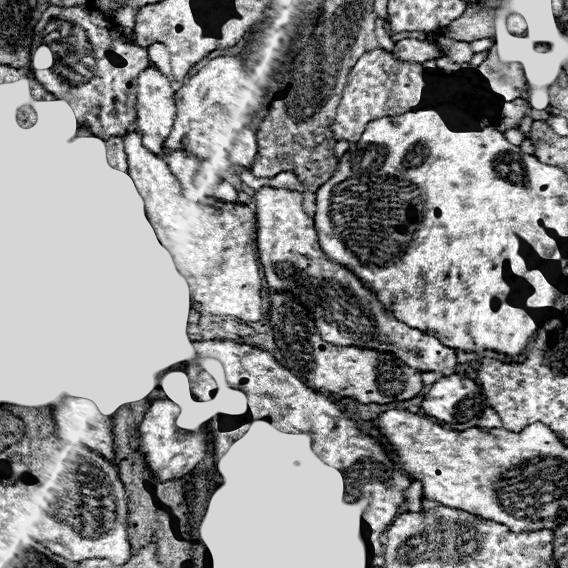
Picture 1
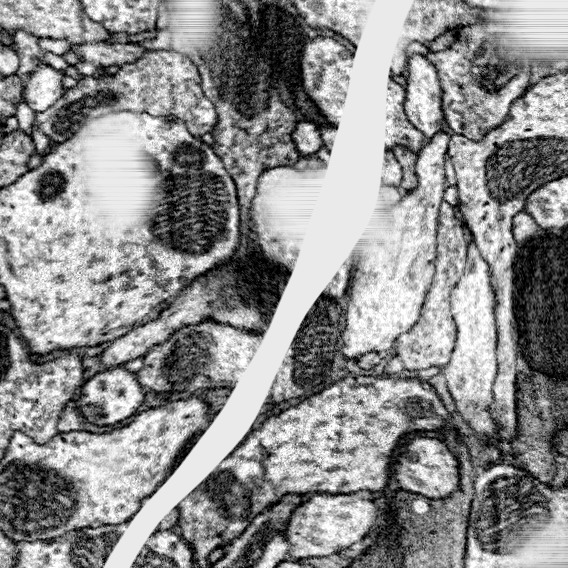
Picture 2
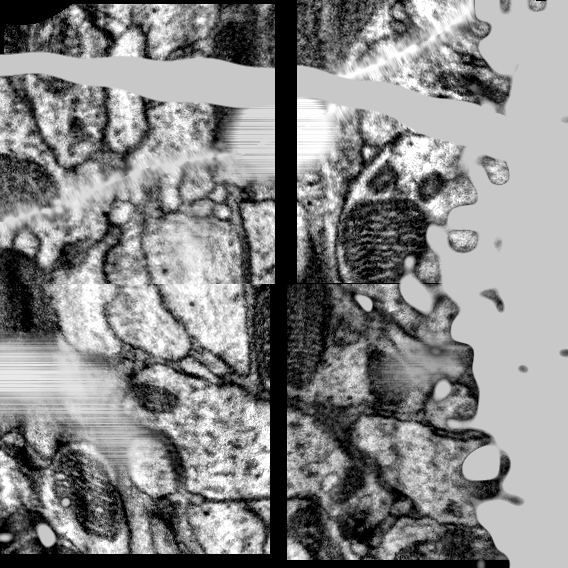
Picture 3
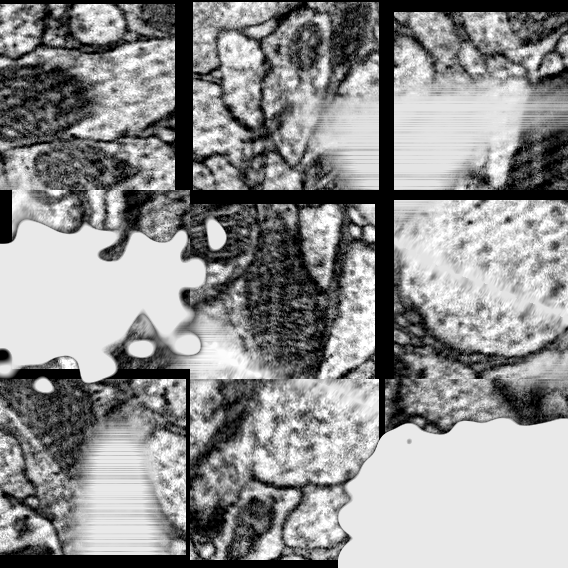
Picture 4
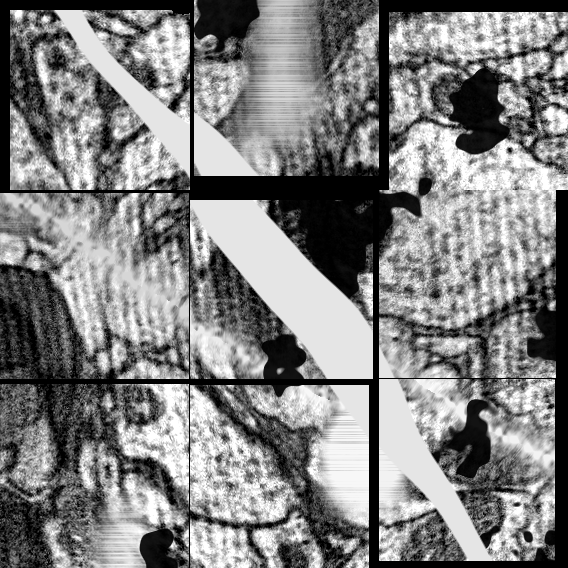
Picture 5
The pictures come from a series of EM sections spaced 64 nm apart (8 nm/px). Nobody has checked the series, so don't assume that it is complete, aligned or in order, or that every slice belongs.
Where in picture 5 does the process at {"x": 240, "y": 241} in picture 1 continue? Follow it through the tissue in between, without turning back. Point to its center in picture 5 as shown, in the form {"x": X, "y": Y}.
{"x": 162, "y": 277}

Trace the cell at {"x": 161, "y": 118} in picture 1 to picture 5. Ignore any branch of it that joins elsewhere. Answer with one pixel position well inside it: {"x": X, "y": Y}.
{"x": 153, "y": 68}

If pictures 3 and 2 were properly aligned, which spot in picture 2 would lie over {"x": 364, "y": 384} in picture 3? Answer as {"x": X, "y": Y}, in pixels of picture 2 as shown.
{"x": 215, "y": 359}

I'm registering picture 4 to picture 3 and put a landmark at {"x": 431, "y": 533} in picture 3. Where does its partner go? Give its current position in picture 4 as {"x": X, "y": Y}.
{"x": 121, "y": 152}

